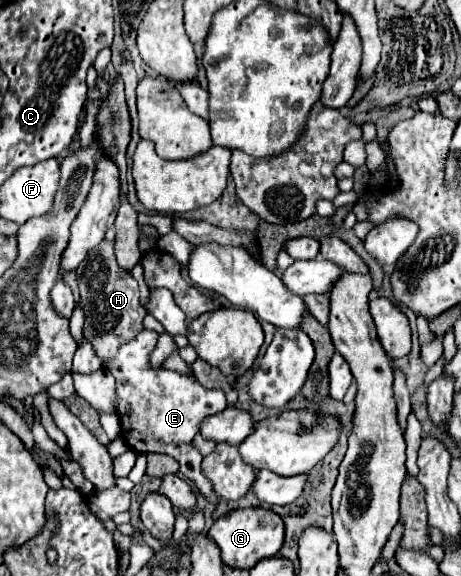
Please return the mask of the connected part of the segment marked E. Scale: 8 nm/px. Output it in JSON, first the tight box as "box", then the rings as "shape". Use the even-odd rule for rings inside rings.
{"box":[105,330,227,504],"shape":[[[141,330],[133,340],[119,346],[115,358],[105,366],[117,380],[115,386],[115,412],[121,422],[121,434],[127,446],[139,454],[167,454],[179,462],[179,474],[193,482],[195,490],[211,504],[219,504],[219,496],[213,484],[201,474],[201,452],[191,446],[193,436],[205,418],[219,414],[227,408],[225,394],[203,388],[193,376],[183,376],[165,368],[153,368],[149,354],[157,343],[159,334],[153,330]]]}

